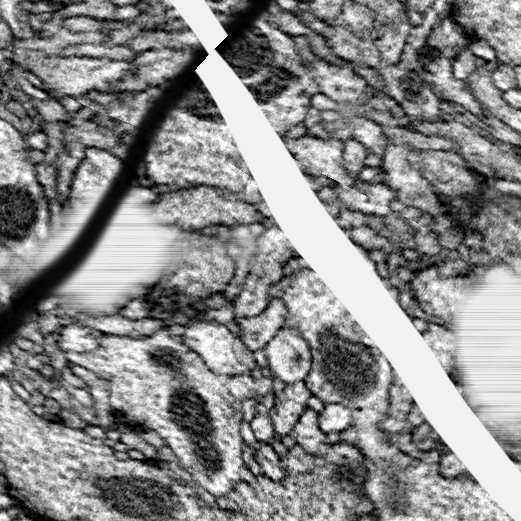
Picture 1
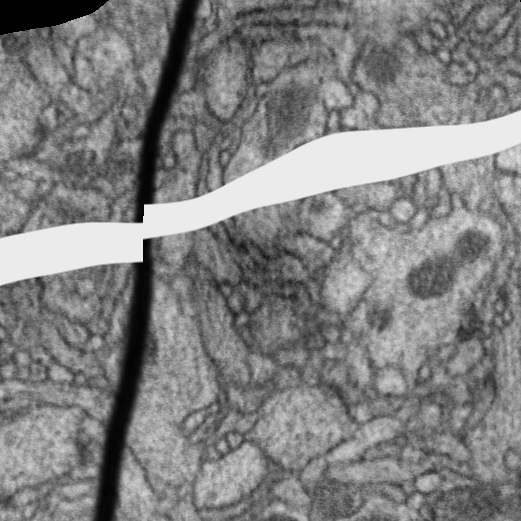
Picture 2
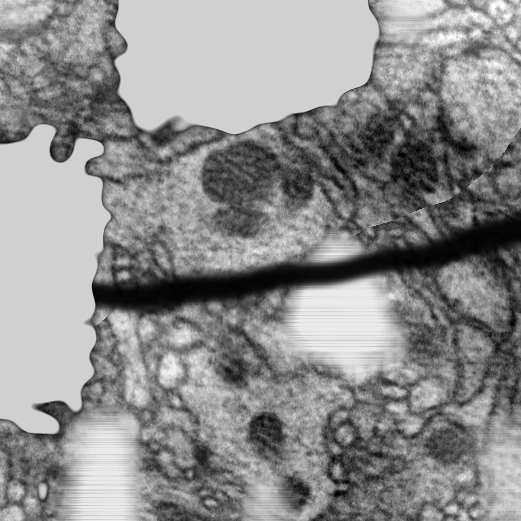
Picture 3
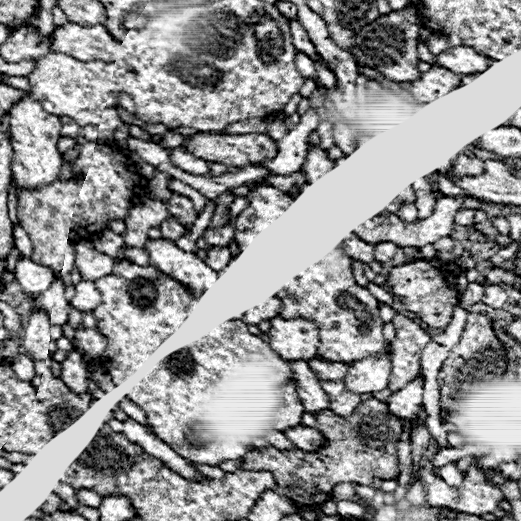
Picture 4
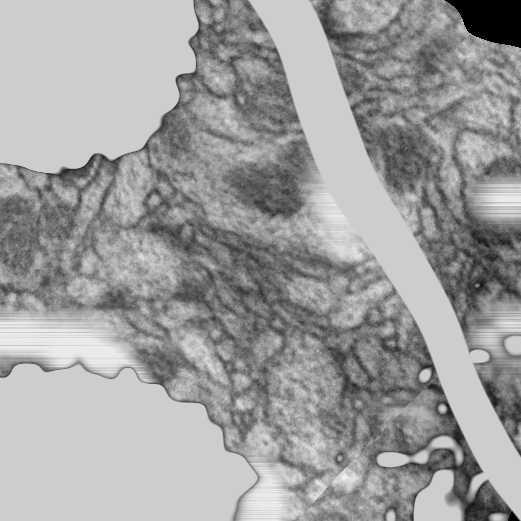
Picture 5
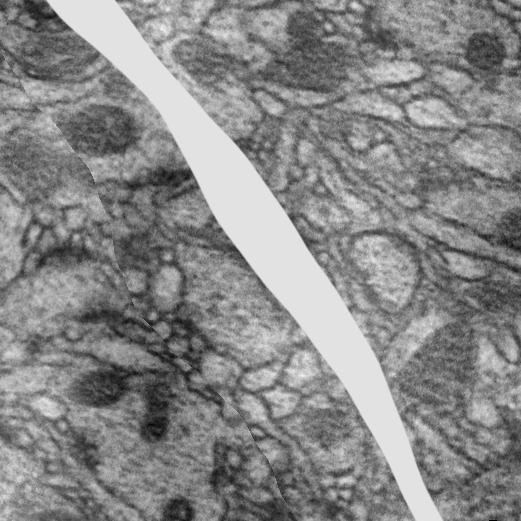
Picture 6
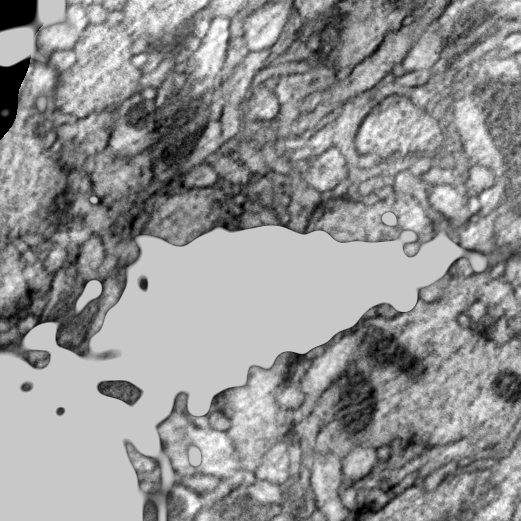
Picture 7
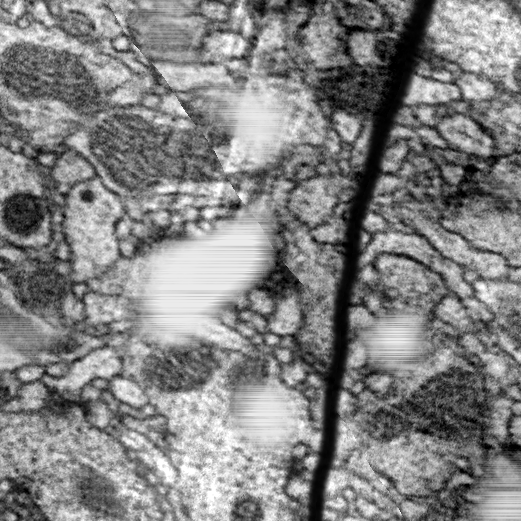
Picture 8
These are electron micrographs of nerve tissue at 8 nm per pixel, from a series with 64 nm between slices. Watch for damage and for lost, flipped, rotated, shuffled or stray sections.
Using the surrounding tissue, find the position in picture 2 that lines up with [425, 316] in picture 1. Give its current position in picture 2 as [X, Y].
[250, 88]

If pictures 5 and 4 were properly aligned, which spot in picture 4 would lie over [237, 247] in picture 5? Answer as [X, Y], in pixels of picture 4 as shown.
[176, 131]

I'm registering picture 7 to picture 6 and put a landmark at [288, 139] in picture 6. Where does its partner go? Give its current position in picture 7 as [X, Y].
[241, 176]

